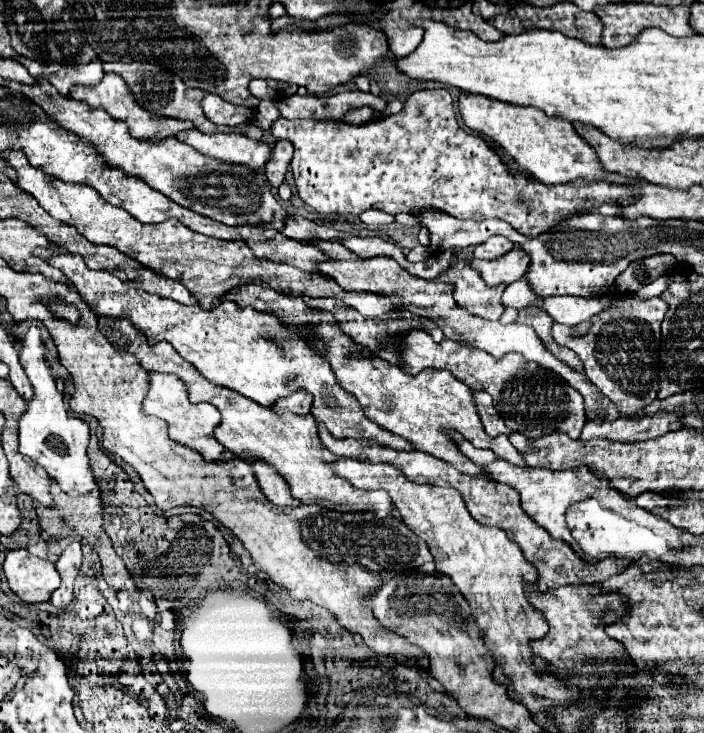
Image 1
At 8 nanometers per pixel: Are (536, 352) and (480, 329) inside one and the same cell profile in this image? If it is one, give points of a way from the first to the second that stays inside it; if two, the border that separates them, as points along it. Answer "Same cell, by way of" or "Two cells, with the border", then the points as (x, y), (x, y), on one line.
Same cell, by way of (508, 336)

